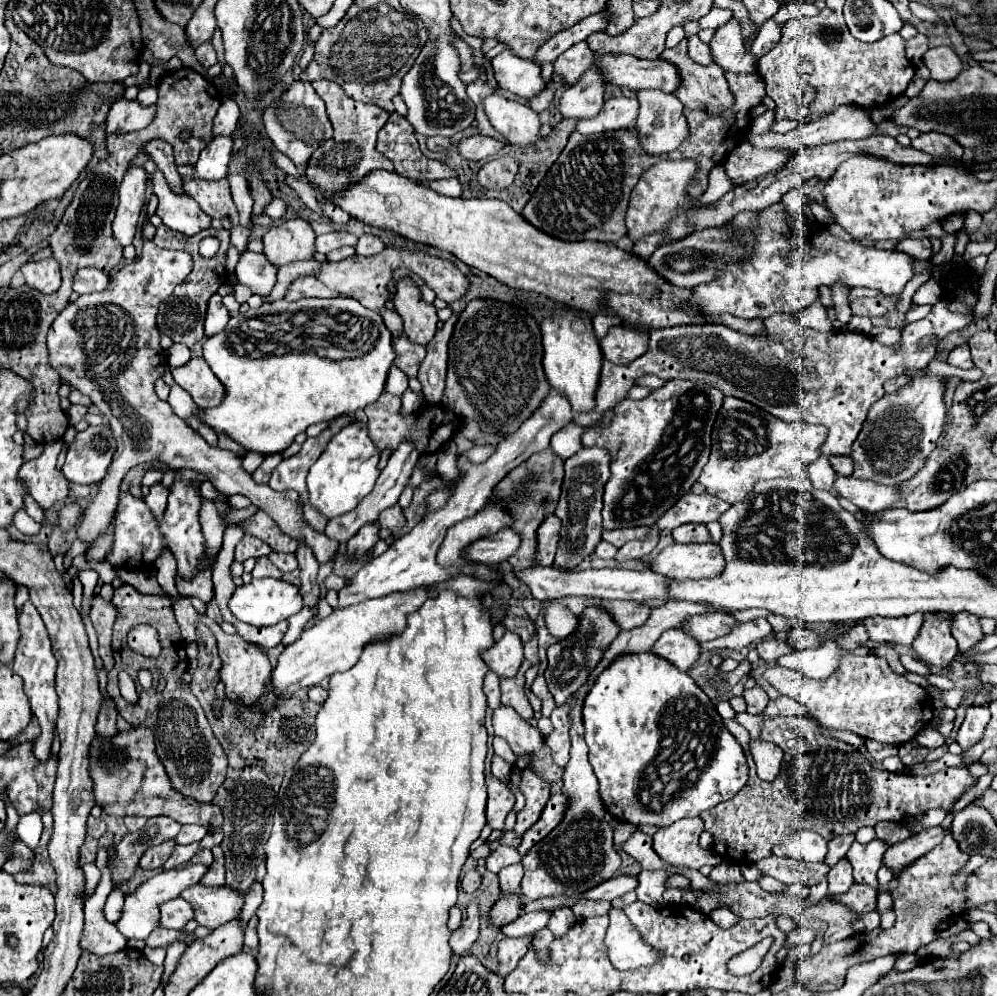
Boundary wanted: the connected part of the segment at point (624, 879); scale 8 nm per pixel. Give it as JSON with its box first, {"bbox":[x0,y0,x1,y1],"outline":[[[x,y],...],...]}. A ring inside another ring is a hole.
{"bbox":[585,875,639,901],"outline":[[[617,875],[601,885],[597,885],[597,889],[591,889],[585,893],[587,899],[605,899],[605,901],[613,901],[629,891],[635,891],[639,885],[637,877],[629,877],[629,875]]]}

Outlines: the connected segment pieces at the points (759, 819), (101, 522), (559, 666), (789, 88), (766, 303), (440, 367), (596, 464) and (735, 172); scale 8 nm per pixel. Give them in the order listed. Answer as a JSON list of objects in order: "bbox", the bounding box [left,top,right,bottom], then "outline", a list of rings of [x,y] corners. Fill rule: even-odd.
[{"bbox":[701,715,977,863],"outline":[[[809,715],[767,719],[761,739],[783,749],[783,765],[775,781],[763,781],[757,775],[751,755],[751,737],[735,719],[727,719],[725,727],[741,743],[749,763],[749,781],[729,801],[701,813],[705,829],[715,837],[713,849],[727,861],[755,863],[771,855],[773,845],[783,843],[795,829],[813,829],[827,841],[835,835],[855,833],[863,825],[879,821],[903,821],[909,815],[929,811],[931,807],[951,809],[953,801],[967,785],[977,783],[963,767],[947,767],[927,777],[909,773],[887,773],[873,767],[857,749],[843,741],[835,741]]]},{"bbox":[49,239,339,564],"outline":[[[143,239],[141,255],[115,271],[105,291],[81,295],[77,301],[69,303],[49,329],[49,365],[59,373],[61,381],[69,383],[93,401],[101,415],[107,417],[117,439],[113,463],[99,483],[95,499],[87,507],[81,525],[77,527],[77,535],[87,541],[87,545],[93,543],[115,515],[119,483],[125,473],[139,463],[161,459],[169,467],[193,469],[195,473],[205,475],[213,487],[225,495],[241,493],[249,497],[253,505],[263,509],[281,527],[281,531],[289,533],[293,539],[303,539],[320,564],[329,562],[339,543],[313,531],[305,523],[299,507],[299,493],[279,493],[269,485],[257,485],[241,467],[241,461],[233,451],[207,445],[207,441],[193,427],[177,417],[171,407],[155,395],[155,381],[169,371],[165,351],[159,343],[161,331],[157,329],[157,311],[161,301],[171,297],[173,289],[185,281],[191,267],[193,261],[187,251],[159,249],[151,239]]]},{"bbox":[545,605,621,705],"outline":[[[589,605],[579,615],[577,633],[573,633],[573,637],[565,637],[565,641],[557,641],[557,643],[547,647],[549,665],[547,665],[547,671],[545,671],[545,679],[547,679],[549,691],[553,693],[557,705],[563,705],[563,701],[573,691],[577,691],[581,685],[585,685],[589,681],[591,671],[597,667],[603,653],[613,643],[613,639],[617,637],[619,631],[621,631],[619,625],[613,623],[613,619],[609,617],[609,613],[605,609],[601,609],[599,605]]]},{"bbox":[757,19,815,123],"outline":[[[791,19],[783,25],[781,29],[781,41],[767,53],[759,59],[757,63],[757,69],[759,69],[759,75],[763,77],[765,85],[767,85],[767,95],[777,103],[777,109],[775,109],[775,117],[777,119],[797,119],[799,123],[805,123],[807,121],[807,115],[809,115],[809,105],[813,101],[813,93],[815,89],[811,85],[807,85],[807,81],[791,81],[791,71],[795,69],[795,55],[797,55],[797,41],[799,37],[803,35],[803,23],[801,19]]]},{"bbox":[689,203,915,319],"outline":[[[781,203],[767,207],[759,217],[753,257],[743,263],[727,265],[727,271],[723,271],[717,281],[693,287],[693,297],[689,299],[691,313],[731,313],[743,319],[763,319],[773,313],[795,315],[817,299],[821,285],[831,287],[837,279],[847,287],[861,285],[879,289],[885,295],[899,295],[915,273],[915,259],[907,253],[881,251],[857,241],[835,239],[823,229],[817,231],[811,241],[799,239],[789,231],[791,227],[785,223],[785,209]]]},{"bbox":[417,313,457,403],"outline":[[[457,313],[443,323],[443,327],[435,333],[431,343],[427,345],[427,357],[421,363],[417,379],[423,385],[425,399],[431,403],[439,403],[445,389],[445,371],[447,371],[447,343],[453,333],[453,325],[457,321]]]},{"bbox":[555,447,611,567],"outline":[[[581,447],[573,457],[565,461],[565,479],[555,515],[563,521],[561,541],[557,547],[555,563],[561,567],[575,567],[587,555],[591,555],[601,541],[601,509],[603,509],[603,489],[611,477],[609,471],[611,457],[609,451],[601,447]]]},{"bbox":[725,139,797,185],"outline":[[[747,139],[729,153],[725,159],[725,171],[735,181],[735,185],[743,185],[745,181],[765,177],[783,169],[797,153],[789,153],[785,149],[757,149]]]}]

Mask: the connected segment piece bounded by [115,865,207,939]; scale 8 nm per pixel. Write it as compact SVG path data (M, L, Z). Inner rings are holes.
M185 865L183 869L175 869L175 871L161 871L159 875L151 877L149 881L145 881L143 885L139 885L133 893L129 893L125 897L125 905L121 909L121 919L115 923L117 931L121 935L125 935L127 939L147 939L151 935L153 929L159 927L159 907L181 895L183 889L199 883L199 879L205 875L207 867L205 865Z

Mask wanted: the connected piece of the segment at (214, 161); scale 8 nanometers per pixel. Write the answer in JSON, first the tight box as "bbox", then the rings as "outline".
{"bbox":[195,137,233,181],"outline":[[[213,137],[213,141],[199,155],[199,161],[195,165],[197,175],[205,181],[225,179],[229,155],[231,155],[231,145],[233,145],[231,137]]]}

